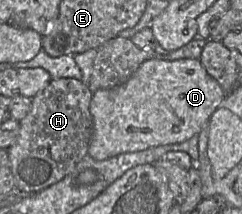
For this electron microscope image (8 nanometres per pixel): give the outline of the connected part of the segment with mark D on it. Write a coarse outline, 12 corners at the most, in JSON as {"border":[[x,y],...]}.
{"border":[[198,59],[92,94],[87,155],[198,136],[225,95]]}

